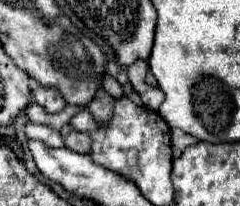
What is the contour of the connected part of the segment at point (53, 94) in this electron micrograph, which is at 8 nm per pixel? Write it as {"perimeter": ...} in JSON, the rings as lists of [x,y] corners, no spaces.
{"perimeter":[[[33,85],[31,87],[33,101],[39,103],[47,113],[59,113],[66,107],[66,102],[61,93],[55,87],[43,87],[43,85]]]}

